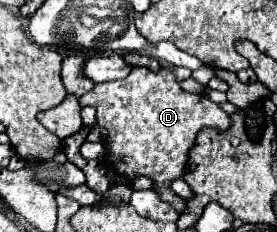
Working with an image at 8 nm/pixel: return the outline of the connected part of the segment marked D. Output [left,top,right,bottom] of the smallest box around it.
[79,67,231,215]

